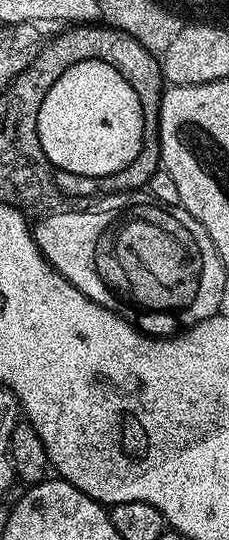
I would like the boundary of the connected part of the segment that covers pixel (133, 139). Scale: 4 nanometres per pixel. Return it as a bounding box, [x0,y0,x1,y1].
[36,60,142,176]

